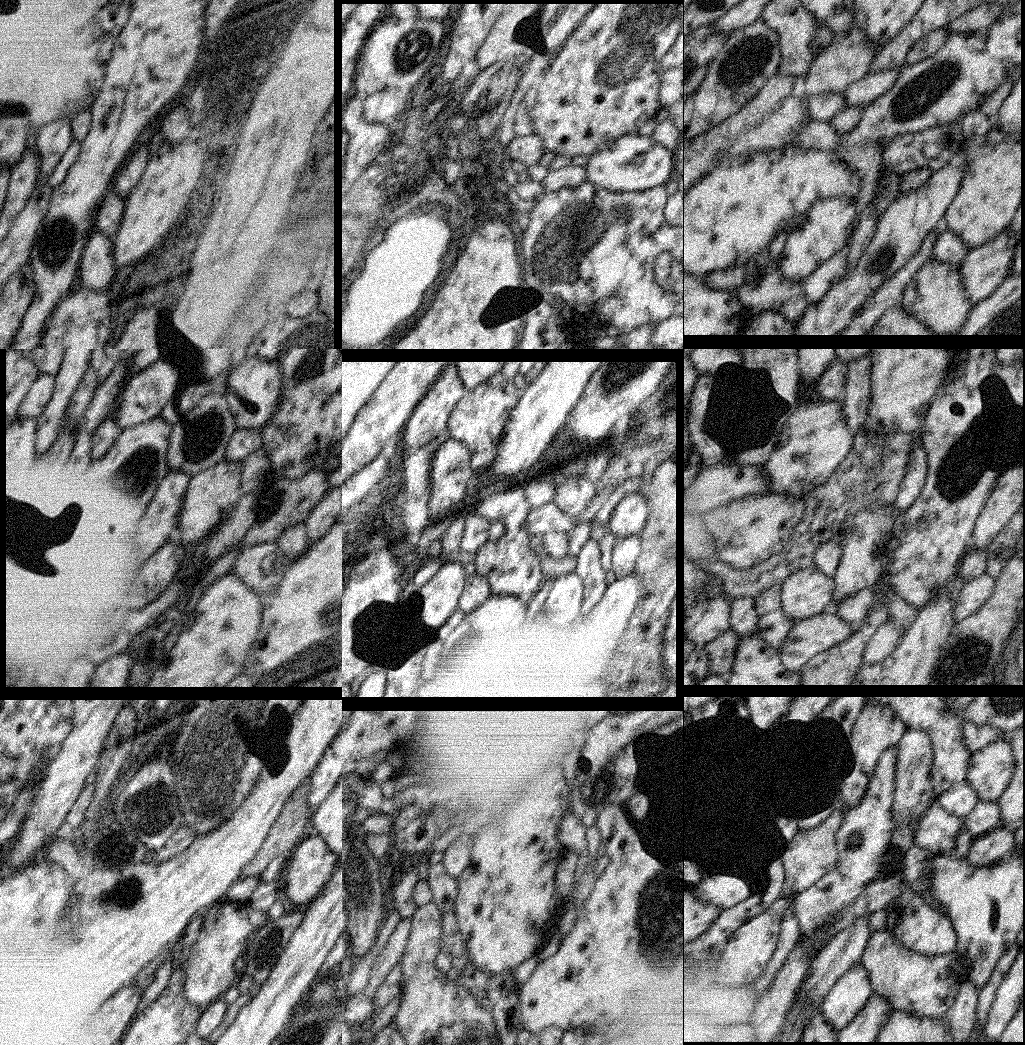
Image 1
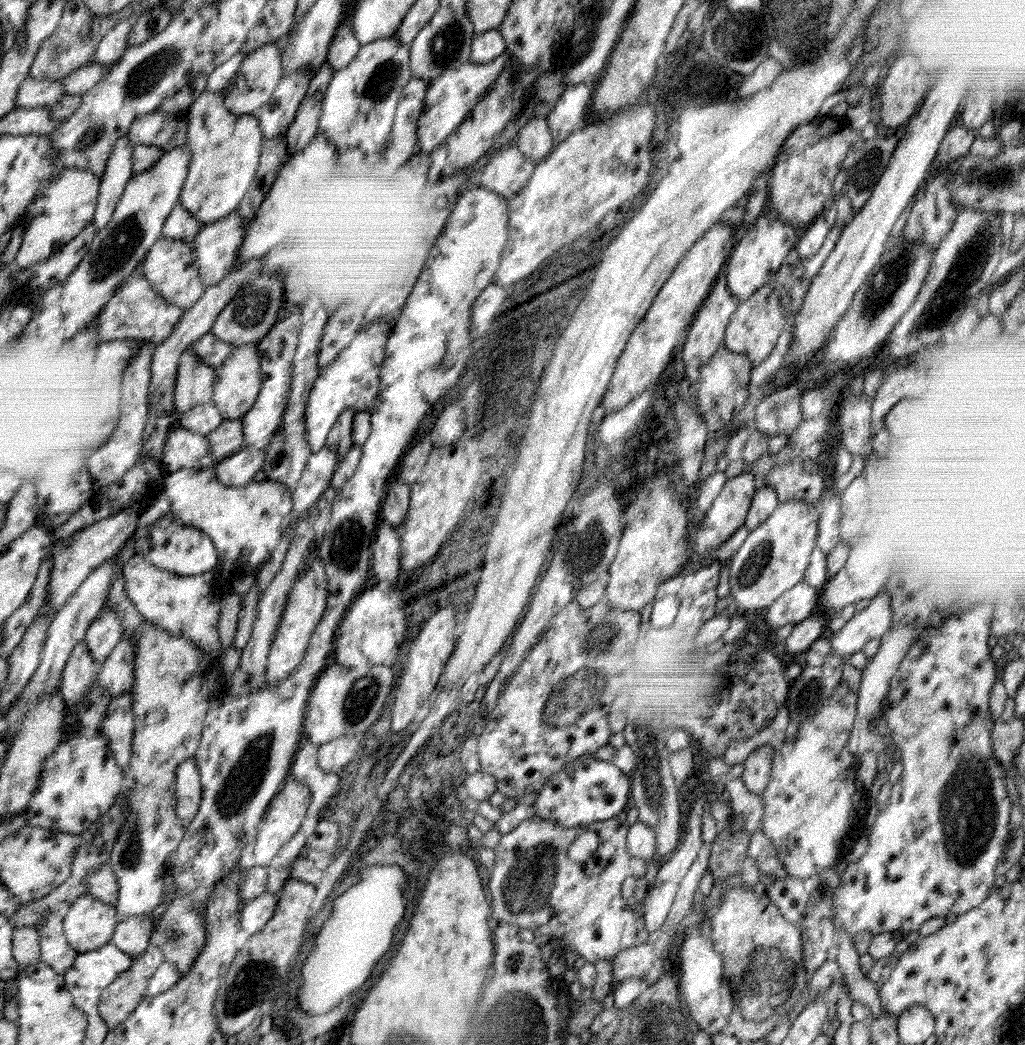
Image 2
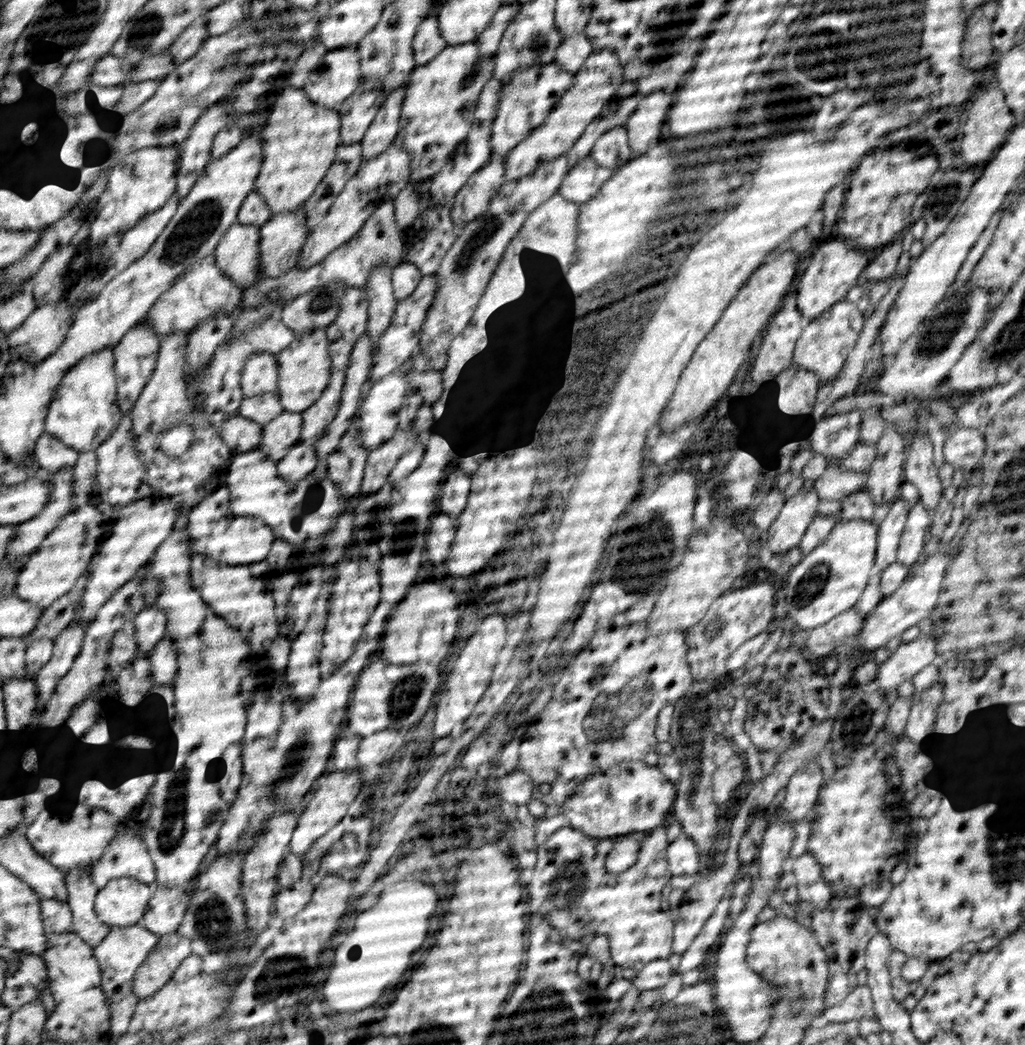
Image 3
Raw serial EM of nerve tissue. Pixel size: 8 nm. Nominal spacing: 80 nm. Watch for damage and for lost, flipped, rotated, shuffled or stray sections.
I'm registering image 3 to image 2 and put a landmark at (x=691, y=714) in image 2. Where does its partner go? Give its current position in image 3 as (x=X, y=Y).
(x=736, y=731)

